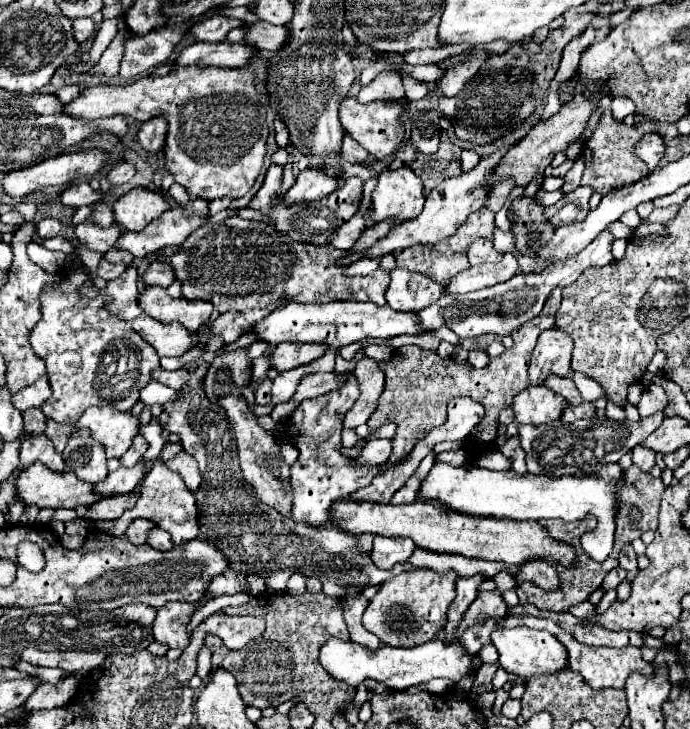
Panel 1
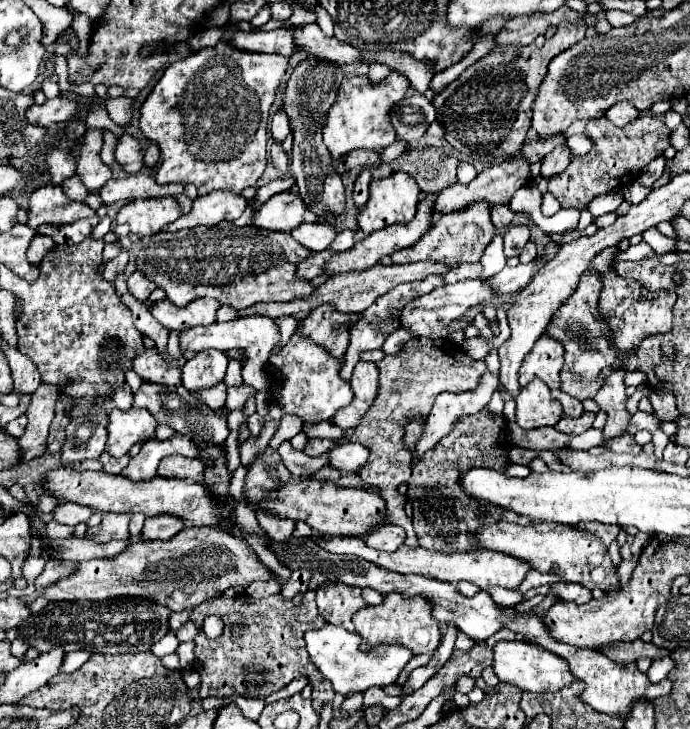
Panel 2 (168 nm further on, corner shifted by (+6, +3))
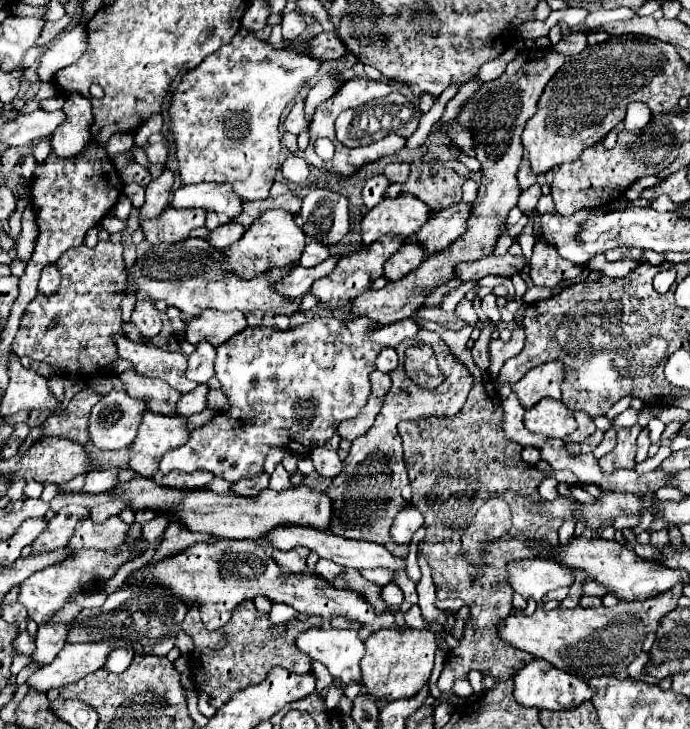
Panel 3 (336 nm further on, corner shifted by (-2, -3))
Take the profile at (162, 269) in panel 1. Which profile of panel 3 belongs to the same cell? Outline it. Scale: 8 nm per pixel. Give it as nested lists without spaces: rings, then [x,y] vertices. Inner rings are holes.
[[[142,299],[136,303],[132,311],[132,323],[148,341],[160,333],[162,319],[160,319],[158,309],[154,307],[154,299]]]

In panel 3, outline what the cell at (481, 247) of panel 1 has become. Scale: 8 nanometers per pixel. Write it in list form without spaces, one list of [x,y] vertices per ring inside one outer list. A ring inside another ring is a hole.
[[[466,281],[466,283],[462,283],[460,287],[452,289],[450,293],[446,293],[446,295],[444,295],[444,299],[442,299],[442,307],[444,307],[446,311],[456,309],[456,305],[464,299],[464,295],[466,295],[472,287],[476,287],[476,283],[474,283],[474,281]]]

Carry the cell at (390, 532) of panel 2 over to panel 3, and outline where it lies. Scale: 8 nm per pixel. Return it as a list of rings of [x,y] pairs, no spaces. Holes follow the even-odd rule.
[[[410,507],[404,509],[402,513],[398,513],[398,517],[394,519],[392,527],[390,527],[390,537],[394,543],[400,545],[408,545],[412,541],[412,535],[418,531],[418,527],[422,525],[422,515],[418,509]]]

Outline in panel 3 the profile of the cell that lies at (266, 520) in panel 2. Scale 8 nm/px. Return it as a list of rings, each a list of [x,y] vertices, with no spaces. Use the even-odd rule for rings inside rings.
[[[294,547],[290,551],[280,551],[280,549],[270,549],[270,557],[282,565],[290,573],[300,573],[306,569],[306,557],[308,557],[306,547]]]

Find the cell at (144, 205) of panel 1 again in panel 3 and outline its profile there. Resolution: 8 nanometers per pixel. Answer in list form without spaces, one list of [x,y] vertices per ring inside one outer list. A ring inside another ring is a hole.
[[[164,209],[154,219],[140,221],[140,229],[152,245],[160,243],[178,243],[188,237],[196,227],[202,227],[206,221],[206,211],[202,209]]]

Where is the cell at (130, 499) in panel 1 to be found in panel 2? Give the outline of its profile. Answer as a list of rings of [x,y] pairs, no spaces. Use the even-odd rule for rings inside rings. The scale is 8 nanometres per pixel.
[[[64,501],[56,507],[56,523],[62,525],[78,525],[88,521],[88,517],[92,515],[92,509],[86,509],[84,505],[70,505],[70,501]]]

